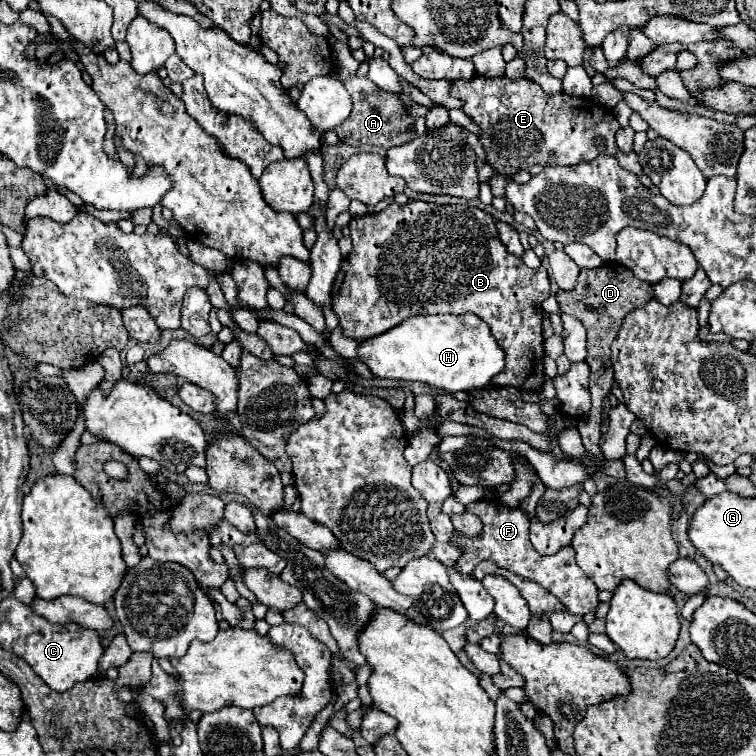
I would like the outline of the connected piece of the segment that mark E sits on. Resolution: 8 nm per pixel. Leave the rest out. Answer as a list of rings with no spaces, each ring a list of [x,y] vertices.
[[[475,76],[469,82],[453,82],[449,94],[463,100],[463,112],[481,128],[479,142],[483,144],[487,164],[495,166],[507,180],[519,170],[535,176],[547,166],[575,166],[579,162],[595,160],[601,152],[593,144],[597,134],[609,144],[603,154],[617,154],[615,134],[621,126],[609,108],[603,108],[591,98],[583,100],[567,94],[547,96],[539,84],[527,78],[509,80],[505,76]]]

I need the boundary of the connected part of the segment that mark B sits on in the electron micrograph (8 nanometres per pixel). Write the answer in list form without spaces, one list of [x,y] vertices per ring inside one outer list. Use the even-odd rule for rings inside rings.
[[[409,200],[405,206],[391,204],[379,214],[351,218],[349,238],[353,252],[343,260],[333,286],[333,312],[345,336],[363,342],[411,316],[471,312],[487,322],[497,344],[507,354],[503,374],[495,376],[491,384],[515,386],[519,390],[539,390],[543,386],[543,330],[533,304],[541,304],[549,296],[549,276],[543,266],[533,270],[521,258],[507,252],[491,214],[471,206],[441,206]]]

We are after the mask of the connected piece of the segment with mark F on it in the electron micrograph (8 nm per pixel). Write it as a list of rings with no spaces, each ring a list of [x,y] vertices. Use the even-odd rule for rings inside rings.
[[[483,498],[483,500],[471,502],[469,512],[475,512],[481,518],[483,530],[477,538],[467,538],[467,536],[459,534],[457,530],[453,530],[449,544],[457,546],[461,550],[461,556],[455,562],[457,572],[469,574],[475,570],[475,566],[479,562],[491,560],[499,568],[505,568],[509,572],[515,572],[521,578],[527,578],[527,580],[541,584],[545,590],[555,594],[569,608],[571,614],[583,616],[583,614],[597,608],[599,600],[597,600],[595,584],[591,582],[591,578],[587,578],[587,574],[583,570],[577,568],[573,548],[563,546],[557,554],[551,554],[551,556],[537,554],[529,542],[529,518],[519,508],[509,508],[509,506],[501,504],[499,500]]]

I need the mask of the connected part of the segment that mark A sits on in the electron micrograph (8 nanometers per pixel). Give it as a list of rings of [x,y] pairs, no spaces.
[[[351,76],[351,80],[345,82],[345,88],[351,94],[353,110],[349,118],[335,130],[341,142],[351,144],[351,146],[379,146],[379,148],[389,150],[393,146],[407,144],[409,140],[415,140],[427,134],[425,118],[399,116],[399,104],[401,104],[397,98],[399,94],[385,92],[377,88],[369,78],[357,78],[357,76]]]

